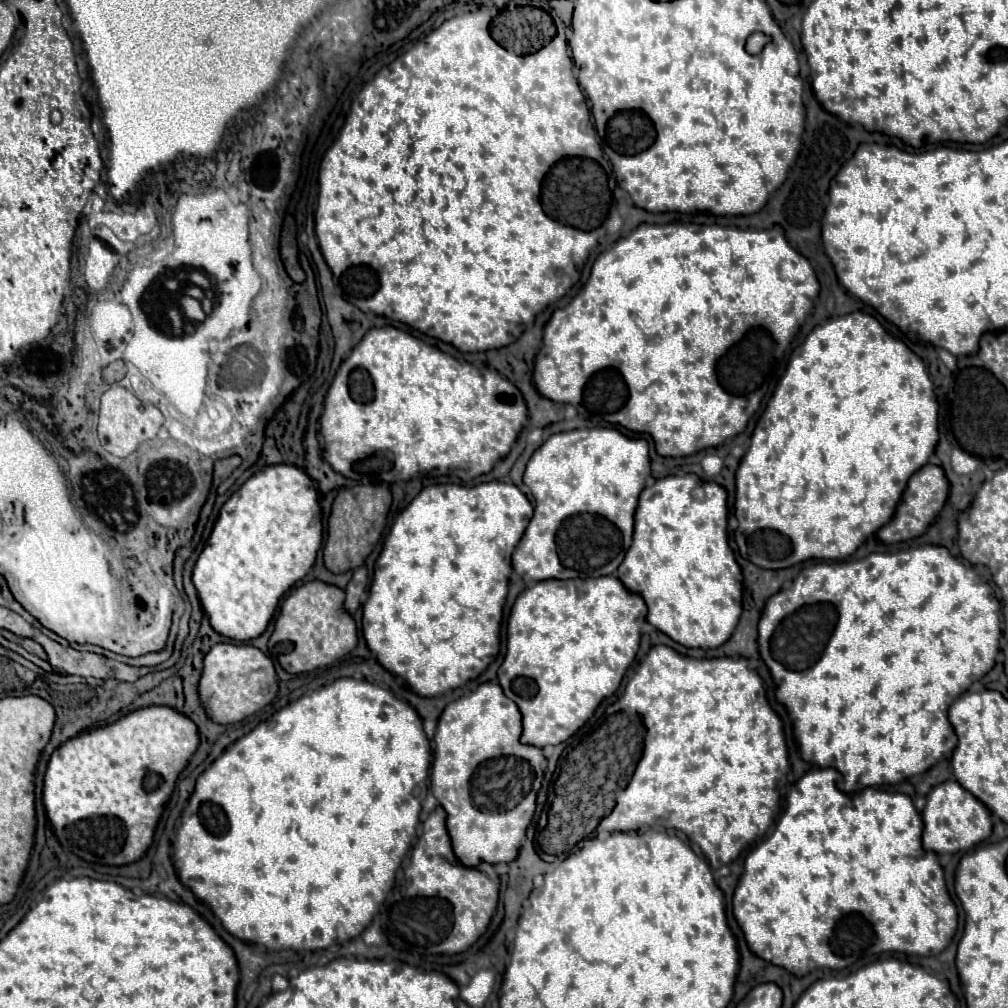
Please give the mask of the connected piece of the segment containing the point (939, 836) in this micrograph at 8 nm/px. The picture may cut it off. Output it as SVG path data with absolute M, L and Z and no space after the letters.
M956 780L942 782L928 794L922 818L924 818L924 850L932 850L936 854L948 854L948 852L952 854L968 850L992 834L990 810L974 794L962 788Z

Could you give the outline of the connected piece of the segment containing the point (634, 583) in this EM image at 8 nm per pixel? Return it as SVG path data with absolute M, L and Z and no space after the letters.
M696 474L666 476L662 480L656 480L652 486L646 486L644 492L640 494L640 504L636 508L634 542L632 542L630 550L626 552L624 562L620 564L620 568L616 572L618 578L624 582L624 586L630 592L638 592L638 594L644 596L644 600L648 604L648 622L652 626L656 626L660 632L668 634L678 644L686 646L686 648L718 648L720 644L724 644L732 636L732 632L734 632L734 628L740 620L740 614L742 614L742 582L744 582L744 576L742 576L742 568L736 562L734 552L732 552L730 542L728 542L728 502L726 500L728 500L728 494L726 494L724 486L720 486L716 482L706 482Z

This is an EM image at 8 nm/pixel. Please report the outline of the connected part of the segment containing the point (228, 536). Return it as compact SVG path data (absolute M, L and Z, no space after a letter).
M274 464L248 478L222 506L192 582L210 624L232 640L260 636L287 592L314 566L322 546L316 482L298 466Z

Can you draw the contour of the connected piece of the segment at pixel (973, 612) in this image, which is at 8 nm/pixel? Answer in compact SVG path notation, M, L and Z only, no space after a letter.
M922 544L915 548L898 550L898 552L873 553L862 560L852 559L838 561L820 561L814 566L800 570L796 582L788 590L780 590L768 598L760 624L758 624L758 644L760 656L768 664L772 678L776 682L776 698L788 708L788 714L794 718L794 736L798 740L802 758L822 768L836 768L846 782L846 792L860 792L866 786L896 784L914 774L926 772L934 766L946 752L954 750L958 738L948 720L948 708L964 690L970 688L980 676L988 674L996 664L996 654L1000 646L1000 594L996 600L996 588L982 580L974 566L962 564L950 554L944 546Z

